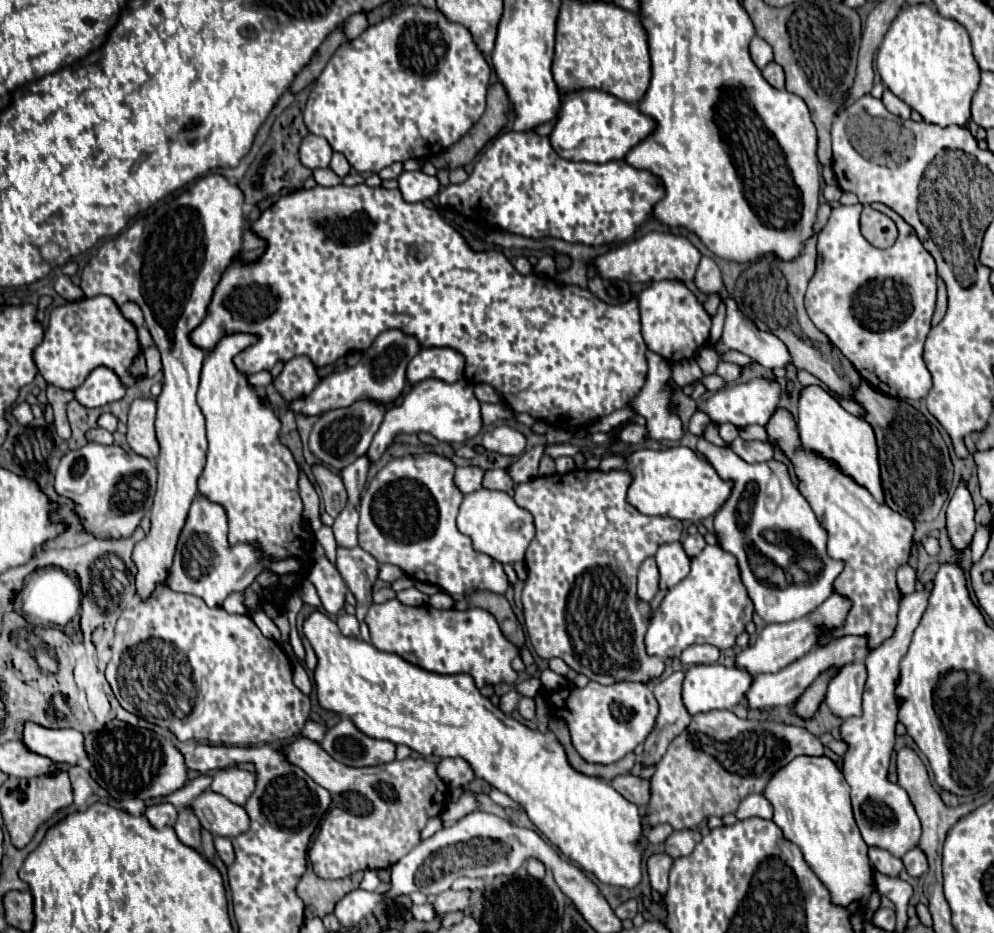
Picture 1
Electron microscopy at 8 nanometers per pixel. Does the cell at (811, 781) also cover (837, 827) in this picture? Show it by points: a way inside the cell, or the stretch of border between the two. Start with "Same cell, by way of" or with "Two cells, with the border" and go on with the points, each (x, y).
Same cell, by way of (819, 805)

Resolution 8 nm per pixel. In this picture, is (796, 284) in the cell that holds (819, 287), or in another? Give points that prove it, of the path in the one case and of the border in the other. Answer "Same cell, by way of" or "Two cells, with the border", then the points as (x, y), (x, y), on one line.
Two cells, with the border (817, 244), (816, 272), (809, 282), (804, 305), (812, 323), (850, 361)

